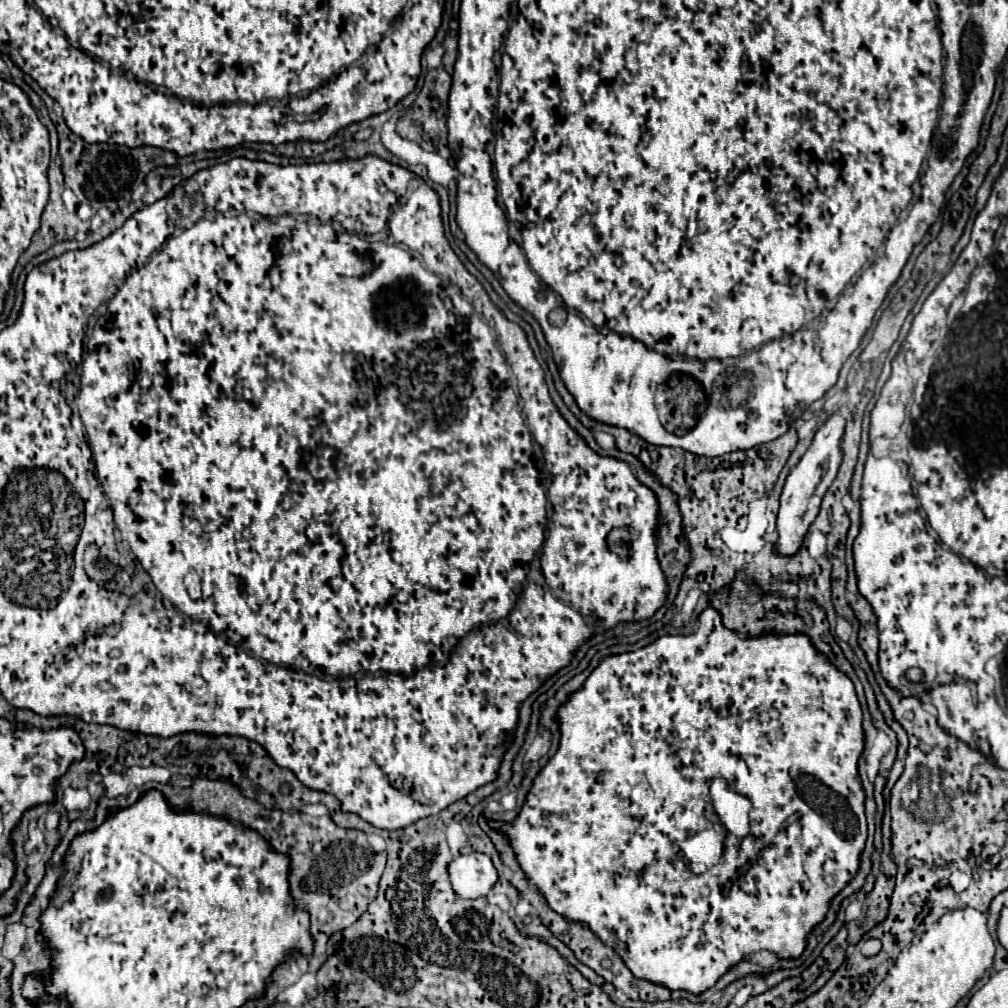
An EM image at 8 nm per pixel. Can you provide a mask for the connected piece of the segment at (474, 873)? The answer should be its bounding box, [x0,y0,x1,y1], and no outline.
[449,853,497,899]

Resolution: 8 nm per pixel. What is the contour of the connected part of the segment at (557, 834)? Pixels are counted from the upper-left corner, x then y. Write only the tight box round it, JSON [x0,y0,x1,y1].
[491,607,867,995]

